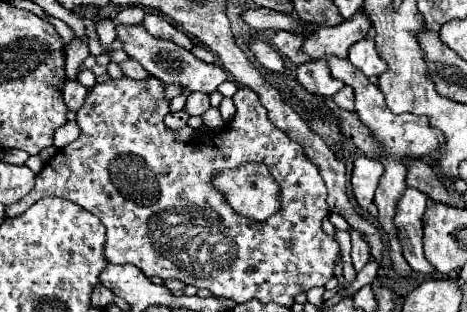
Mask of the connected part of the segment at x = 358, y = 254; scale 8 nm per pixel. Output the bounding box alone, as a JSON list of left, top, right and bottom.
[348,228,370,272]

